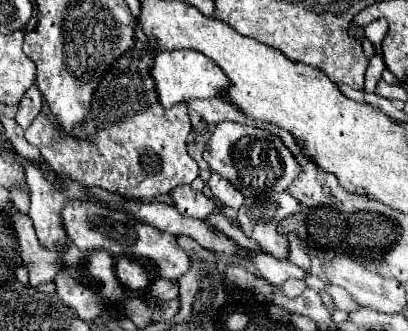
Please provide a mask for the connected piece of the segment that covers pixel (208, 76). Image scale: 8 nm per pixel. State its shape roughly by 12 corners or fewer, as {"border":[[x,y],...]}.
{"border":[[195,50],[157,52],[165,108],[223,96],[231,82]]}

